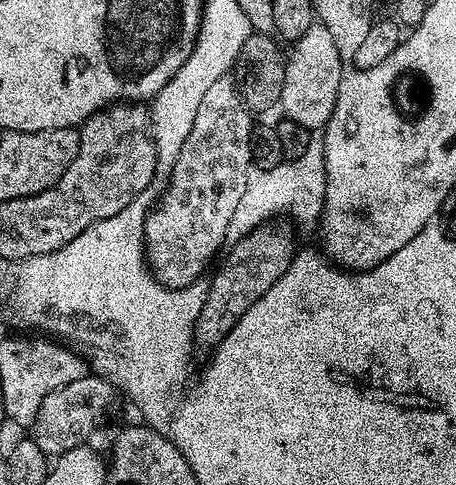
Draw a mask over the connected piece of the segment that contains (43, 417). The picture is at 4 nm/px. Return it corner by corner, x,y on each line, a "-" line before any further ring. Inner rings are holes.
88,373
77,381
69,381
69,385
53,389
45,401
41,401
41,409
37,409
37,417
29,428
30,438
48,457
58,457
69,453
69,449
77,449
86,444
86,439
95,431
95,426
107,415
111,402
115,399
116,388
110,379
102,379
99,375

